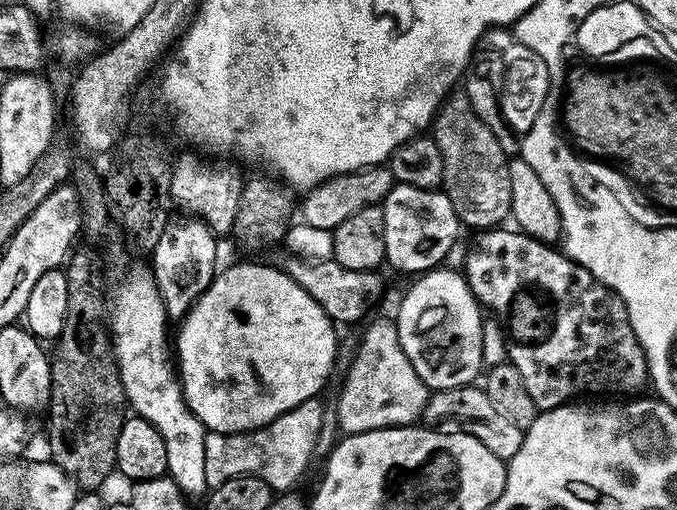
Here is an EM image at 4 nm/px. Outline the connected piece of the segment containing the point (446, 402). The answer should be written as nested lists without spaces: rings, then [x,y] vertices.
[[[465,386],[462,388],[442,388],[429,395],[424,405],[423,423],[428,426],[447,426],[478,438],[502,461],[510,461],[522,446],[525,429],[514,426],[503,414],[498,414],[494,402],[485,394],[483,387]]]

